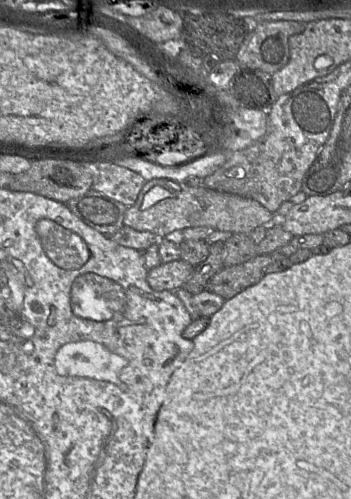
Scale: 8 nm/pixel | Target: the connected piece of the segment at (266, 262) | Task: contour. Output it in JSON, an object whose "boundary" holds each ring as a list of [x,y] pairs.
{"boundary":[[[258,254],[244,263],[224,266],[208,281],[206,290],[226,301],[258,283],[265,275],[283,268],[283,263],[274,259],[272,255]]]}

